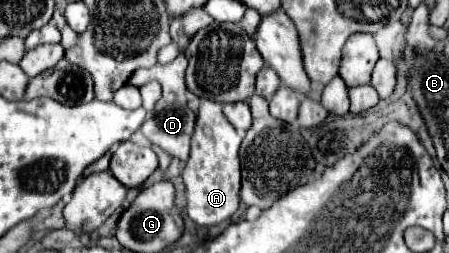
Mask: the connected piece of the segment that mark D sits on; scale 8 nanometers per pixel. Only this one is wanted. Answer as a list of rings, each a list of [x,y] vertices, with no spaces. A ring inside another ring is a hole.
[[[179,55],[175,61],[167,63],[167,65],[155,65],[151,69],[147,69],[147,79],[157,79],[163,87],[163,95],[157,101],[157,107],[153,109],[153,115],[145,119],[145,123],[141,125],[143,135],[159,145],[163,151],[167,151],[169,155],[187,161],[189,159],[189,143],[193,137],[193,127],[195,127],[195,113],[189,109],[187,105],[187,87],[185,87],[185,67],[187,67],[187,59],[185,55]]]

